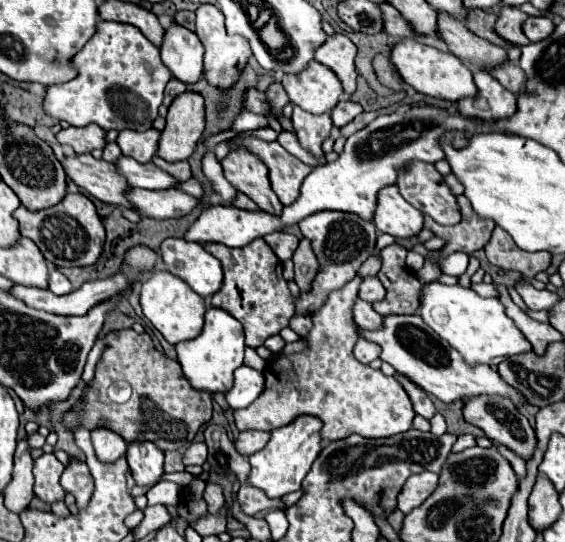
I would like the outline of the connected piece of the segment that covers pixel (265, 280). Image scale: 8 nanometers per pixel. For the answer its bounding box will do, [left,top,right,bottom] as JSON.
[202,238,294,348]

